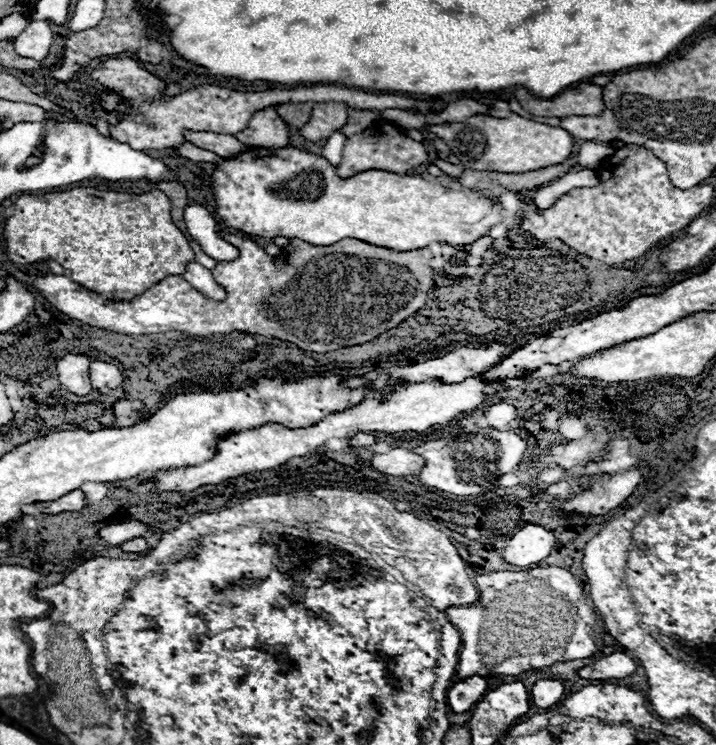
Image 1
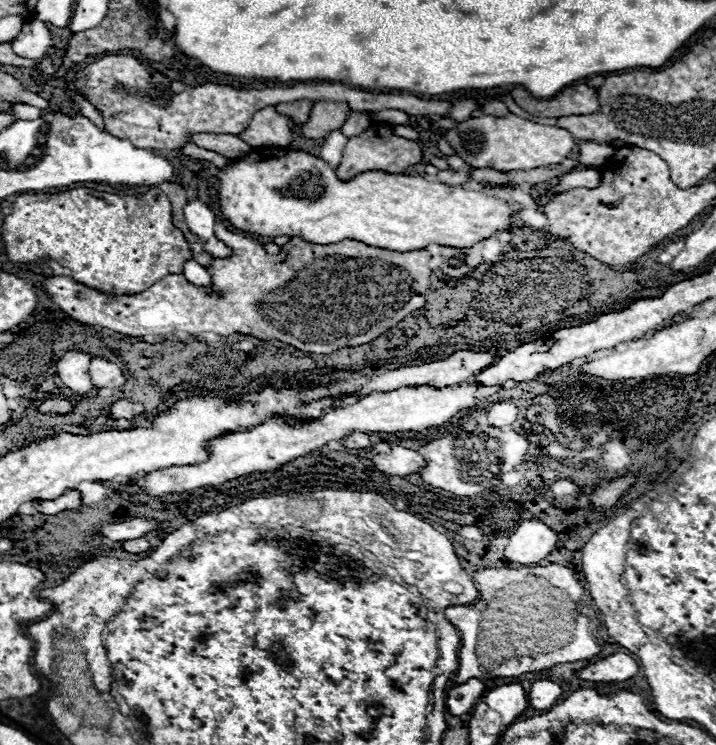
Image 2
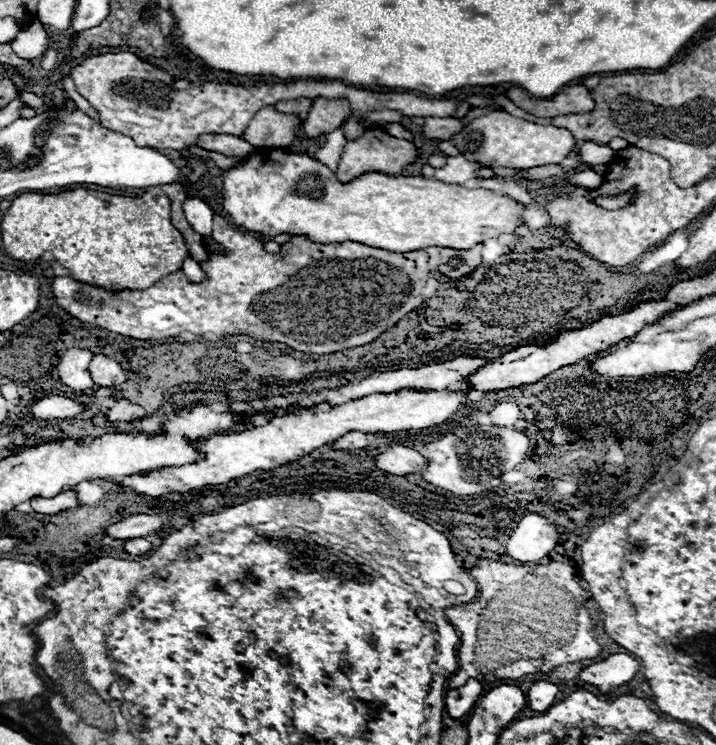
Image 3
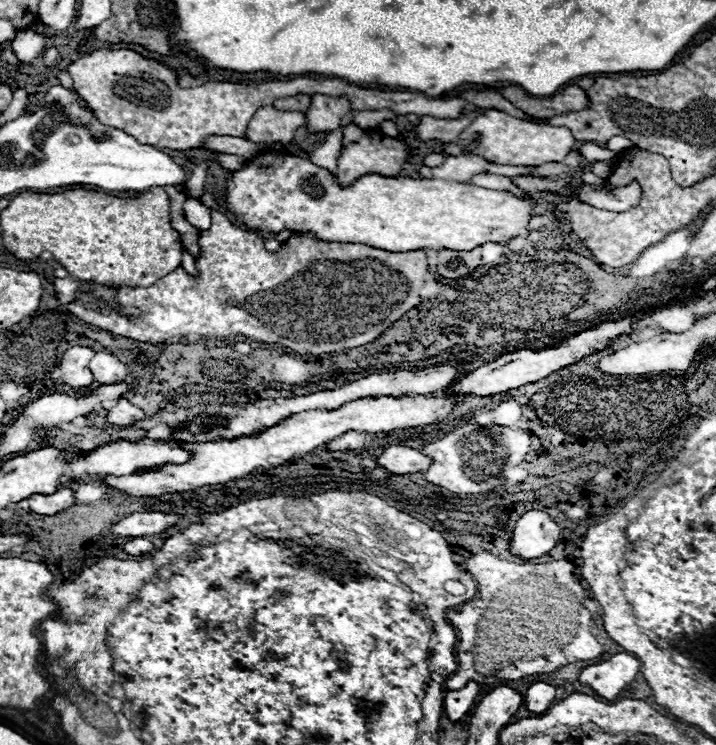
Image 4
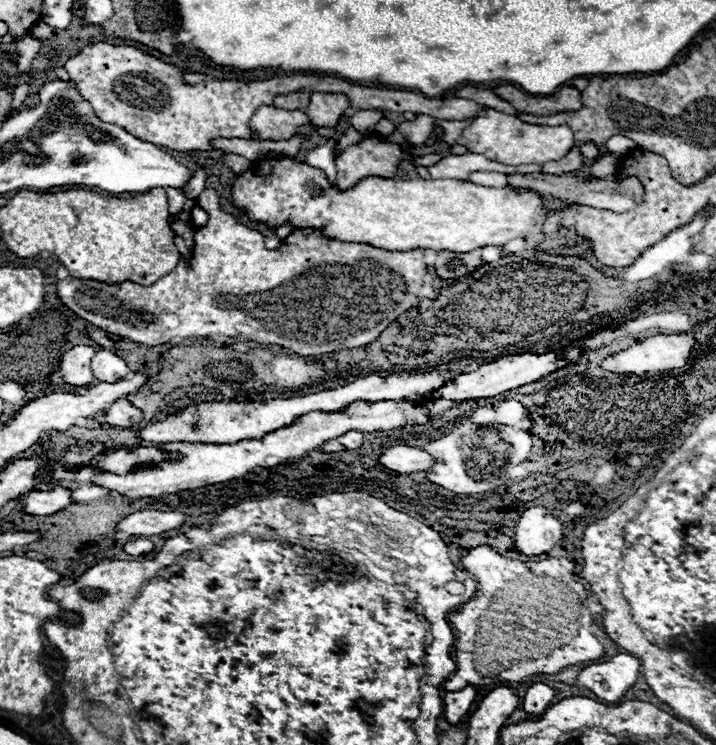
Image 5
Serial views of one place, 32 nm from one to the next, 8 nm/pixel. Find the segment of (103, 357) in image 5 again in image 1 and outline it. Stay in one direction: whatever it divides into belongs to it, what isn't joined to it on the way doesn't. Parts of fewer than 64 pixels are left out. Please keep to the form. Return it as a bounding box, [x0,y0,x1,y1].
[90,360,124,390]

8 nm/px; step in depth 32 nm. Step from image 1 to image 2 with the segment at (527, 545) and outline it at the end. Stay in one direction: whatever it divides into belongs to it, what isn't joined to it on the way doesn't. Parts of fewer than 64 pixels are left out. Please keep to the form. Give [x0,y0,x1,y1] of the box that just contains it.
[504,518,558,566]

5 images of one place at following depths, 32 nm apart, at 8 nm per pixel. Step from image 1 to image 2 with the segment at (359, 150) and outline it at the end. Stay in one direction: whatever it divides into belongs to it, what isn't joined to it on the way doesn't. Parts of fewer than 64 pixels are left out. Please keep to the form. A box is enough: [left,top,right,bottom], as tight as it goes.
[336,124,422,180]

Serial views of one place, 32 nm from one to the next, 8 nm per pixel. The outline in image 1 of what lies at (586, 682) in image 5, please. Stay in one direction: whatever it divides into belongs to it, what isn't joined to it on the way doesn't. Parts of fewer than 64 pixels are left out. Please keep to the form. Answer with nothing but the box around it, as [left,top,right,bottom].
[578,652,636,680]

